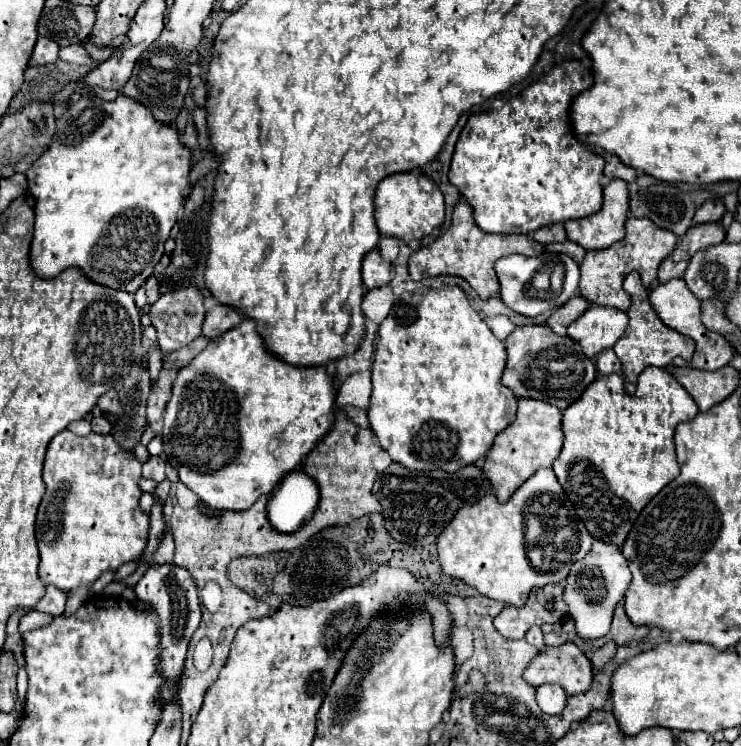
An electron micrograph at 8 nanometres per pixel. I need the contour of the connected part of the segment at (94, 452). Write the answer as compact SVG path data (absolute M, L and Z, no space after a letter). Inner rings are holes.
M68 429L60 431L48 445L46 451L46 459L44 459L44 483L46 483L46 493L42 497L42 503L38 507L38 517L36 517L36 539L38 539L38 549L40 549L40 567L38 567L38 575L46 585L54 585L60 591L72 591L76 587L90 587L102 573L106 571L116 571L118 567L122 567L124 563L130 563L138 557L142 557L144 547L148 543L148 533L150 533L150 515L144 513L140 509L140 487L138 481L142 477L142 463L138 461L138 457L132 451L122 449L120 445L116 445L116 439L108 433L108 435L98 435L98 433L90 433L86 437L78 437L74 433L70 433Z

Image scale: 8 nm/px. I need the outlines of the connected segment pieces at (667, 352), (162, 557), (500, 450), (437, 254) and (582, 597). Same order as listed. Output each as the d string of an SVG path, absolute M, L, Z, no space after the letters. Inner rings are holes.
M632 271L626 275L624 279L624 291L628 295L632 295L632 305L628 309L628 317L630 317L630 323L624 331L624 335L616 341L614 345L614 353L618 355L618 359L622 361L622 375L626 379L626 389L628 393L634 393L636 391L636 381L638 381L638 375L644 367L648 365L654 365L654 367L666 367L672 363L674 357L684 357L686 361L692 361L692 355L694 355L694 341L686 335L680 335L678 331L666 327L662 323L662 319L656 315L654 307L650 305L650 289L646 289L642 285L642 279L640 279L640 273Z
M166 531L156 555L152 557L152 563L172 563L172 559L174 559L174 539L172 533Z
M520 399L514 423L510 423L504 431L498 433L494 447L488 451L486 461L482 465L484 473L488 473L488 479L492 481L492 487L496 489L498 501L506 503L512 497L512 493L538 469L552 467L554 459L560 455L562 441L562 411L544 401Z
M460 201L452 215L452 227L446 233L442 233L440 237L436 237L432 243L424 245L420 251L412 253L412 257L408 261L408 269L410 269L410 277L414 281L424 281L426 277L434 277L434 275L458 275L472 285L472 289L480 295L480 299L490 299L500 293L500 281L496 277L494 263L500 257L508 257L514 253L538 257L538 255L546 253L546 245L534 241L530 235L484 233L474 223L472 207L466 201Z
M596 539L592 549L586 553L584 561L578 561L570 569L570 575L564 585L564 601L568 605L568 617L572 617L578 637L598 639L610 631L614 609L618 601L624 599L630 581L632 575L620 547Z

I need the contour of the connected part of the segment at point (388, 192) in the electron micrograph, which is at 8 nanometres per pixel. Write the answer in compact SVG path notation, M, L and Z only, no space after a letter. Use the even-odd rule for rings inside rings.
M420 171L388 175L378 183L376 221L378 221L378 231L384 237L394 237L404 243L422 241L444 223L444 215L446 215L446 209L444 209L442 191L430 177L426 177Z

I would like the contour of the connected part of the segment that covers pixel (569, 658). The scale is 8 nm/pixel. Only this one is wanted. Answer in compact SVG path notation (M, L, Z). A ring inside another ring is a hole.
M574 643L542 651L524 671L524 679L532 687L556 683L568 695L588 691L592 687L592 677L590 659Z

